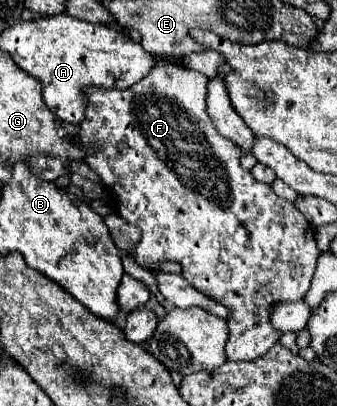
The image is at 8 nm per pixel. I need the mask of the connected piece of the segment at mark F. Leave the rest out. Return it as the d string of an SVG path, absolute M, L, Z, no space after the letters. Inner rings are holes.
M158 63L142 81L138 81L136 85L128 87L128 89L100 89L100 87L90 87L86 89L86 99L88 99L88 105L86 105L86 115L80 123L80 133L78 133L78 139L80 143L88 149L88 157L86 157L86 163L90 165L92 171L96 171L102 179L102 183L118 197L118 213L128 221L128 223L134 223L142 229L142 239L136 247L136 263L142 265L142 267L150 267L150 265L156 265L164 259L170 259L170 261L178 261L182 265L182 277L194 285L198 291L202 291L204 295L216 299L218 303L222 303L224 307L230 309L230 315L228 315L228 341L226 341L226 355L230 361L252 361L256 357L262 357L272 345L278 343L280 335L282 333L276 333L276 329L272 329L272 323L270 323L270 311L272 311L272 305L274 303L280 303L280 301L296 301L296 299L304 299L306 291L310 289L310 281L312 281L312 275L314 275L314 269L316 269L316 259L320 255L320 249L314 241L314 227L304 219L304 215L296 209L294 203L286 201L286 199L280 199L270 185L266 183L258 183L250 171L242 169L240 165L240 157L242 157L242 149L238 145L234 145L232 141L228 141L226 137L222 137L210 115L206 113L206 89L208 85L208 77L204 77L202 73L196 73L196 71L188 71L184 67L176 67L176 65L168 65L168 63Z

